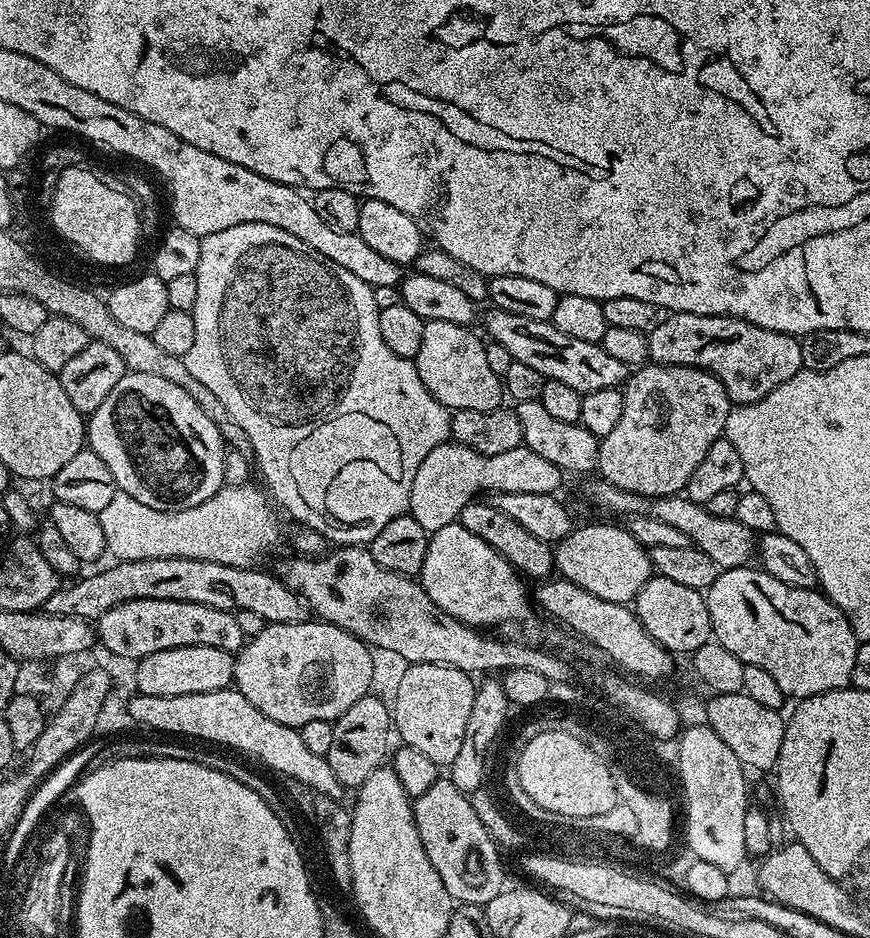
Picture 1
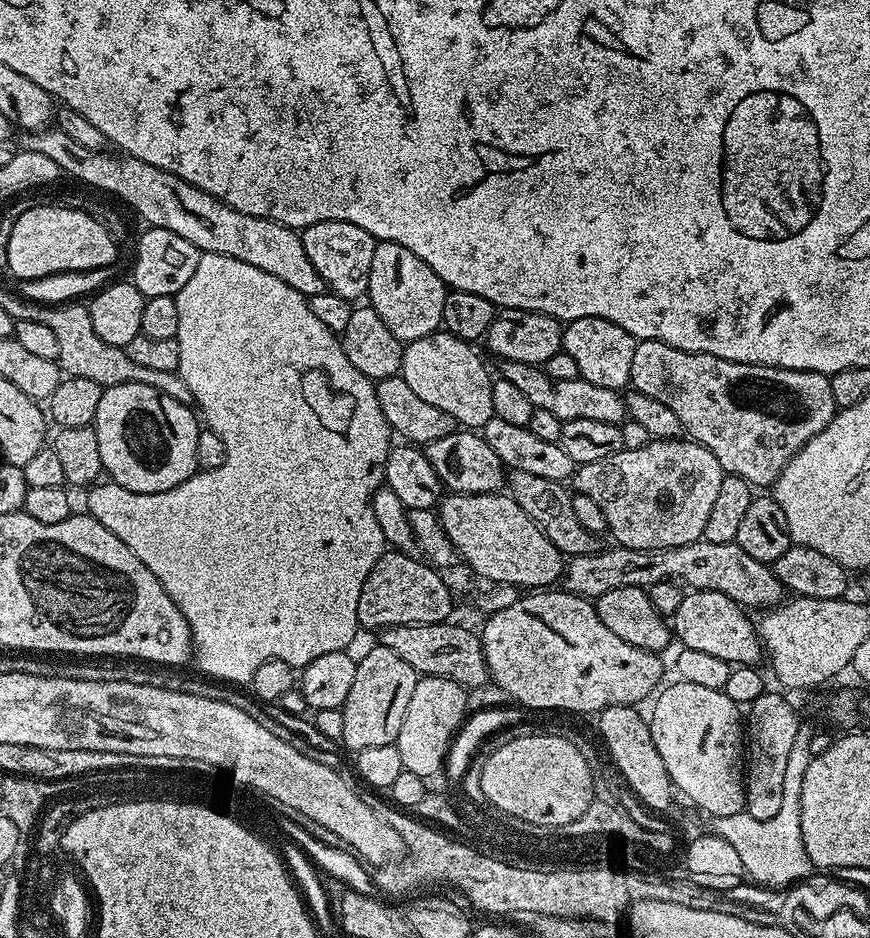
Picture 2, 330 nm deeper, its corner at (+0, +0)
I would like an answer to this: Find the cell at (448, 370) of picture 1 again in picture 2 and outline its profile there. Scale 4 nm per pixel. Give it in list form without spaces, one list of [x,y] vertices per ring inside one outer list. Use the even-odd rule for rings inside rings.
[[[432,332],[429,336],[404,344],[400,375],[418,398],[430,402],[430,406],[438,406],[438,410],[446,410],[457,425],[468,430],[480,430],[493,417],[493,377],[488,376],[487,366],[472,348],[475,347],[469,341],[460,340],[449,332]]]

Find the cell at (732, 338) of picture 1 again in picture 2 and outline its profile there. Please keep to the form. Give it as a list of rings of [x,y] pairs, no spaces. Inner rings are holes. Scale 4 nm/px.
[[[641,340],[634,350],[634,363],[630,366],[630,384],[650,398],[658,398],[682,422],[685,433],[696,443],[706,446],[723,466],[725,473],[745,480],[747,484],[764,490],[775,485],[782,470],[800,453],[837,414],[834,394],[830,394],[830,379],[822,372],[771,368],[761,364],[743,364],[718,358],[714,354],[678,350],[666,342]]]

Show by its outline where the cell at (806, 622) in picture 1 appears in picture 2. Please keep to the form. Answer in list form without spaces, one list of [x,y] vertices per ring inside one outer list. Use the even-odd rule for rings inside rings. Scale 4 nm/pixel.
[[[695,590],[687,594],[689,596],[676,608],[676,617],[670,620],[675,639],[677,636],[680,644],[690,646],[690,650],[702,650],[702,654],[725,660],[730,666],[752,666],[757,663],[756,659],[761,659],[760,638],[756,635],[753,621],[748,621],[749,613],[745,609],[726,598],[726,594]]]

